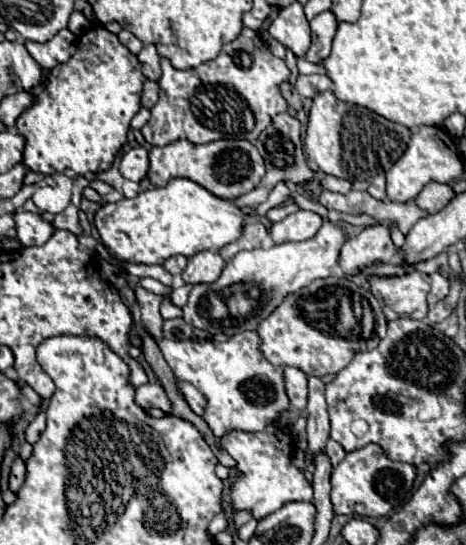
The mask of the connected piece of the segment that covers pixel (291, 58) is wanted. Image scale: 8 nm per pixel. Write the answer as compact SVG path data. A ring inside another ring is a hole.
M286 48L286 56L285 56L285 63L288 66L291 74L288 79L288 81L294 85L296 82L296 79L299 75L298 68L297 68L297 59L295 58L294 54L292 51L288 48Z

